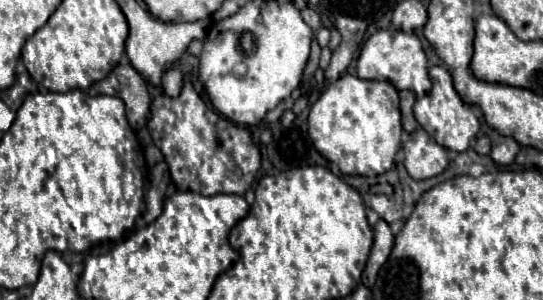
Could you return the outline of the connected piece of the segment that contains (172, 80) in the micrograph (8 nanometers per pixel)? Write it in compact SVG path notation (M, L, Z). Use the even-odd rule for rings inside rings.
M168 67L162 75L162 91L170 97L176 97L182 87L182 71L178 67Z

